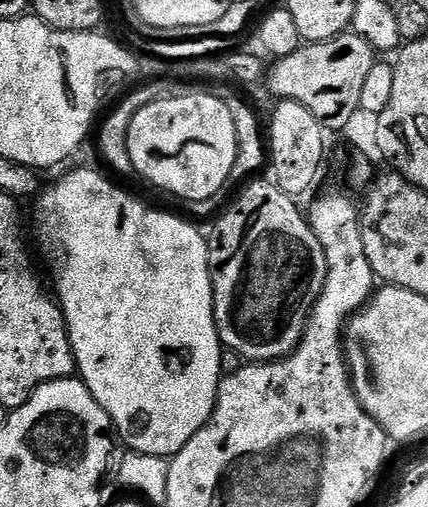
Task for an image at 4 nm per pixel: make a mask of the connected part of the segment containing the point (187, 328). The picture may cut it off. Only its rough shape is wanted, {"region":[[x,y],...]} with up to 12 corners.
{"region":[[95,170],[38,195],[78,377],[170,459],[225,377],[209,242]]}

